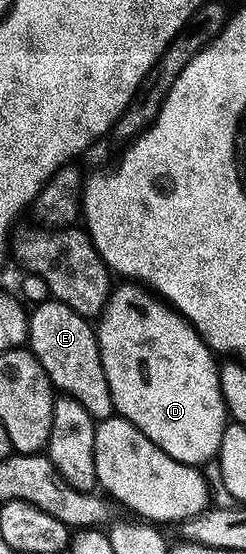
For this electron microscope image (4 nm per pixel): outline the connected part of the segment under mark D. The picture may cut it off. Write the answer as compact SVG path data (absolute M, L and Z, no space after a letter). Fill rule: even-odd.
M139 284L120 285L108 297L100 318L102 322L95 327L115 413L134 424L134 428L162 448L166 456L187 466L203 467L204 463L217 457L223 432L230 423L219 382L217 355L200 339L200 333L163 298Z

